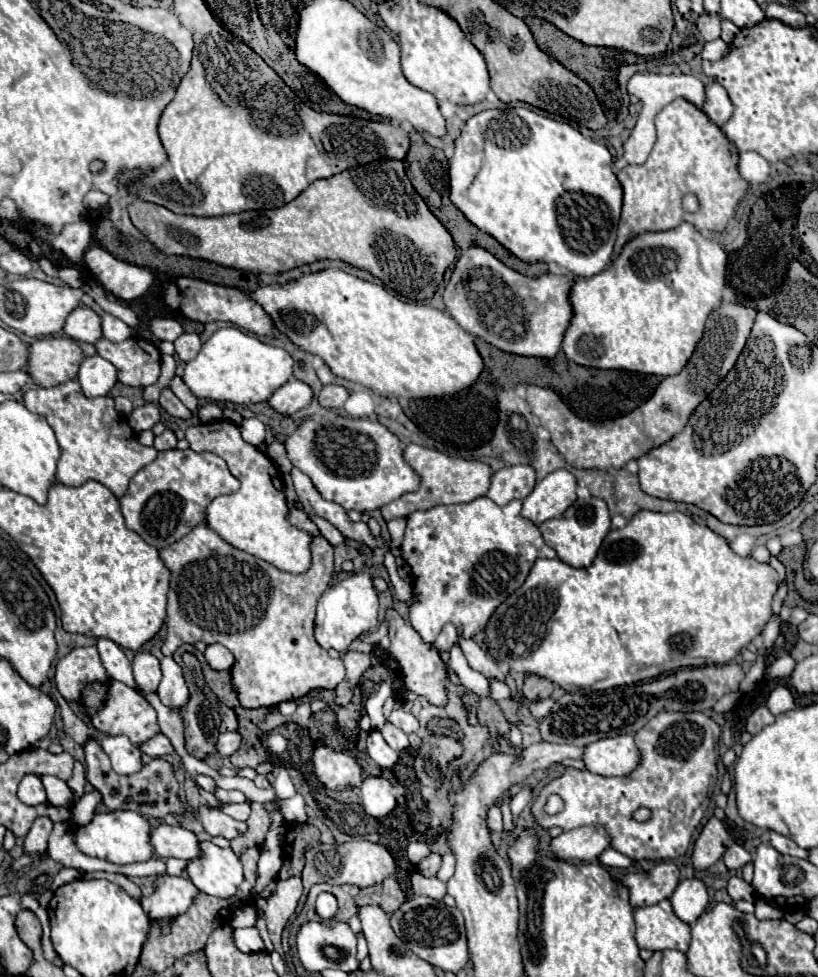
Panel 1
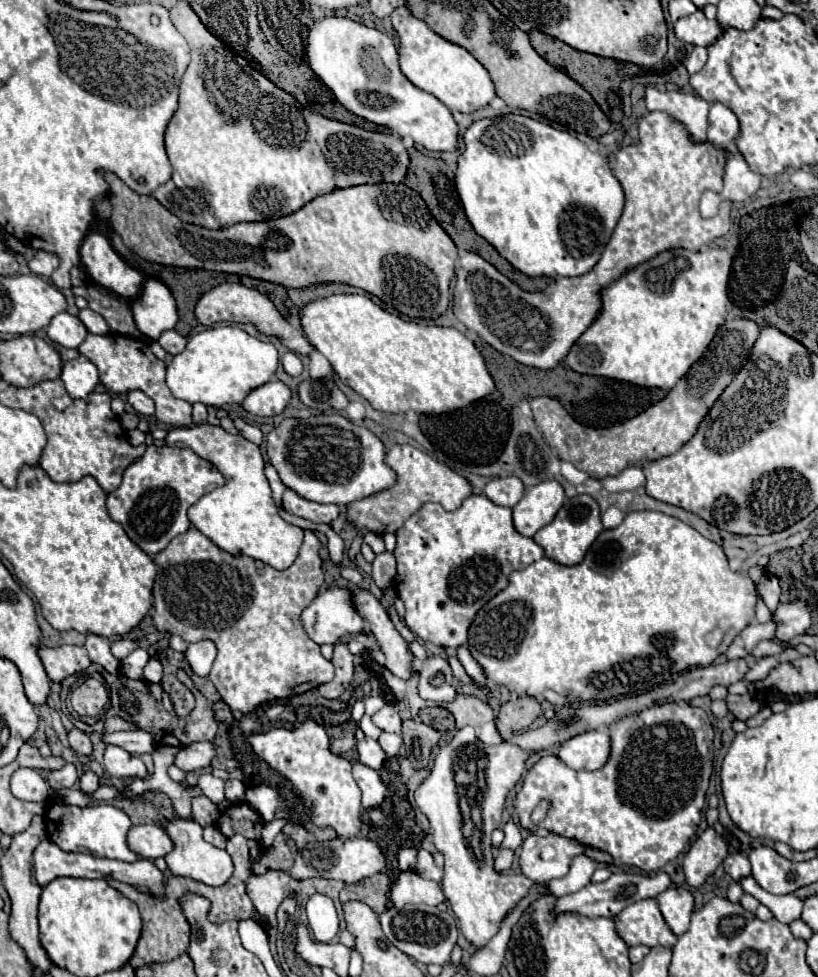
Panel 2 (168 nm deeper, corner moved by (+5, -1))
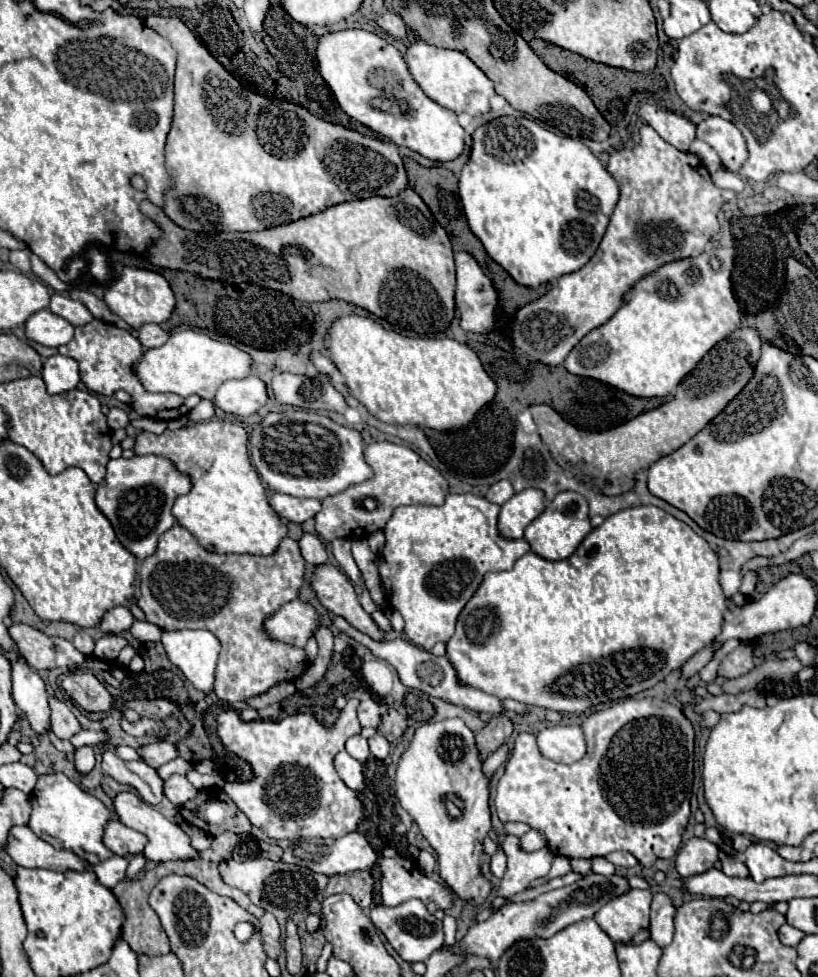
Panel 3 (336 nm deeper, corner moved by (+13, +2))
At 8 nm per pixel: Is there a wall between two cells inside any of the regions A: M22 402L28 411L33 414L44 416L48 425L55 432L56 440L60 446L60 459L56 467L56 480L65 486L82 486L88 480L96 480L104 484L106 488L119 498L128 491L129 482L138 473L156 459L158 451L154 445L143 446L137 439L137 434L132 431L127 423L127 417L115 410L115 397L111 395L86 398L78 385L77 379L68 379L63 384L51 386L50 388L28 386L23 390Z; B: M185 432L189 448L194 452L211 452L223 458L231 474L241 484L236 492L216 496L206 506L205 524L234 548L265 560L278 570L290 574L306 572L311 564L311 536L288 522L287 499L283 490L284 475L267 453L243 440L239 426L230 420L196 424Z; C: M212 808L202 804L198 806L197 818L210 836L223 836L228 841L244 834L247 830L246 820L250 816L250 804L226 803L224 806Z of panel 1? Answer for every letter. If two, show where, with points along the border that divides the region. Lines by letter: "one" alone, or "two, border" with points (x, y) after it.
A: one
B: one
C: two, border (221, 811), (231, 817), (245, 821)

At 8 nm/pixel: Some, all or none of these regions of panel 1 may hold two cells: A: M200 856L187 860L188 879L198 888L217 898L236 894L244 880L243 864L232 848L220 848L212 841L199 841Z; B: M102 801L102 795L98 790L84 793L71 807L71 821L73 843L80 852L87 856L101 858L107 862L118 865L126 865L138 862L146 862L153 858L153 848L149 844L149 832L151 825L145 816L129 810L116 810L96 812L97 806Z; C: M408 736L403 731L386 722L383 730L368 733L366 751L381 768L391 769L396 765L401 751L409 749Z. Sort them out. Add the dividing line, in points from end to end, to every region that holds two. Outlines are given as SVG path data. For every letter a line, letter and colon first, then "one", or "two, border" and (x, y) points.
A: one
B: two, border (95, 810), (86, 823), (72, 828)
C: two, border (381, 731), (383, 739), (398, 753)

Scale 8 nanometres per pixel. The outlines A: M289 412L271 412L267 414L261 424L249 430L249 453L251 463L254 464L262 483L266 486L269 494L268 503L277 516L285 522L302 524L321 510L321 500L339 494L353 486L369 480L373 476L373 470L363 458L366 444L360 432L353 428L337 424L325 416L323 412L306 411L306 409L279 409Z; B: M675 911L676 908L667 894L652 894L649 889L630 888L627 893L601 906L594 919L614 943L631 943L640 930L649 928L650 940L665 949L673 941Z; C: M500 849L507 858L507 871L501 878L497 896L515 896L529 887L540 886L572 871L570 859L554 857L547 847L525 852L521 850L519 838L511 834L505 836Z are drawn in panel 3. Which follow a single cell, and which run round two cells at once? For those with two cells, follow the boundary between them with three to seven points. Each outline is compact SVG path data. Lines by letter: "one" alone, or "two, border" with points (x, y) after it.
A: two, border (271, 493), (278, 491), (297, 497), (316, 498), (319, 501)
B: two, border (652, 894), (649, 911), (648, 927)
C: two, border (554, 857), (547, 874), (534, 879), (529, 884), (530, 886)

